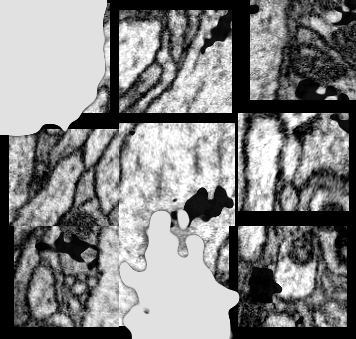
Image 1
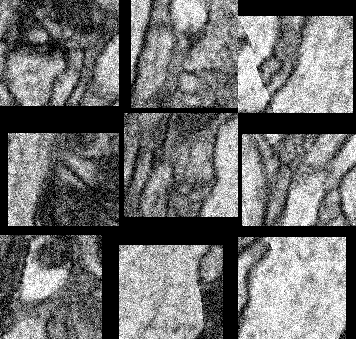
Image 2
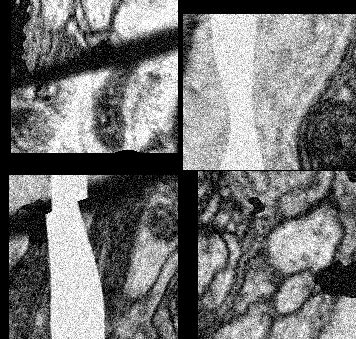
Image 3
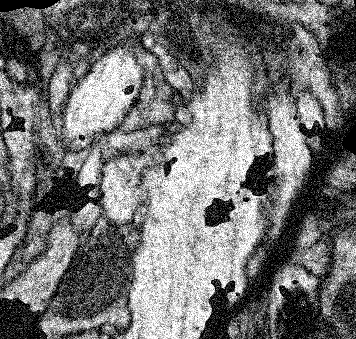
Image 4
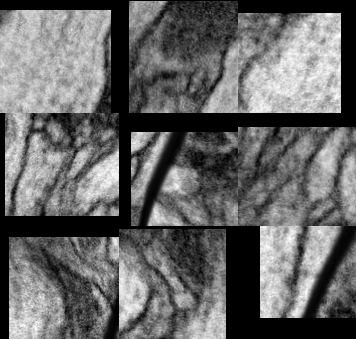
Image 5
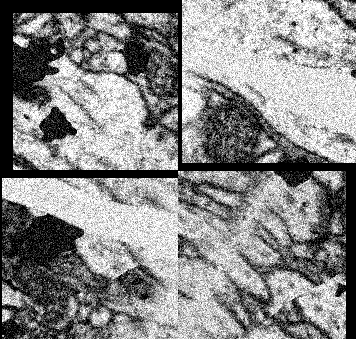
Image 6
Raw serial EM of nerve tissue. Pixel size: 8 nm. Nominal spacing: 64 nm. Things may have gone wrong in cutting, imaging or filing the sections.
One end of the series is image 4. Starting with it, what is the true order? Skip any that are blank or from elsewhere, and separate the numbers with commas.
4, 5, 1, 2, 6, 3

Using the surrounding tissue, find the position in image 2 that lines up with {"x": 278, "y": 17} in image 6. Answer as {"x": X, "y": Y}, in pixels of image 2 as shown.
{"x": 321, "y": 83}

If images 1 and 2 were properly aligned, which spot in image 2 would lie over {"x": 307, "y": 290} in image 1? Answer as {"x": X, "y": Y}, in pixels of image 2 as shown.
{"x": 59, "y": 290}

